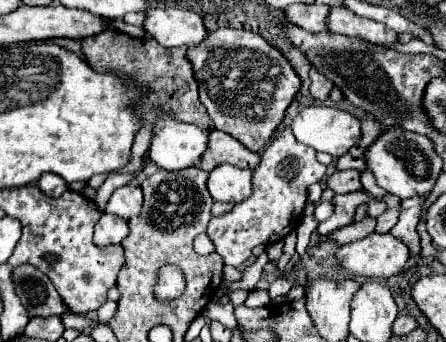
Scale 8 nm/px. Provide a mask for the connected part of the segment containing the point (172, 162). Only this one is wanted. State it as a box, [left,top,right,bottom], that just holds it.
[149,114,207,170]

